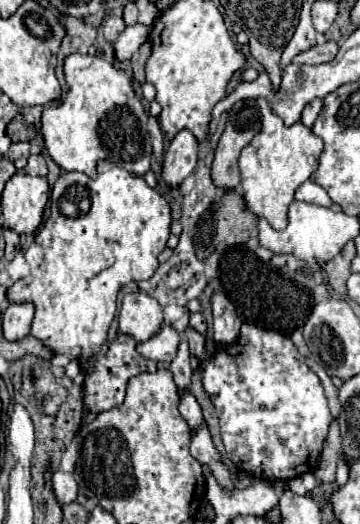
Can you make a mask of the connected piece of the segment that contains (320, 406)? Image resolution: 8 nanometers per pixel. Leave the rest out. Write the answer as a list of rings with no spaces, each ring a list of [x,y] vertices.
[[[242,323],[238,339],[232,345],[218,347],[210,361],[206,361],[202,371],[202,385],[206,395],[212,399],[220,419],[226,455],[240,471],[250,473],[258,479],[264,477],[274,481],[294,479],[316,467],[332,415],[318,375],[304,363],[304,357],[298,353],[288,335],[264,329],[262,325]]]

